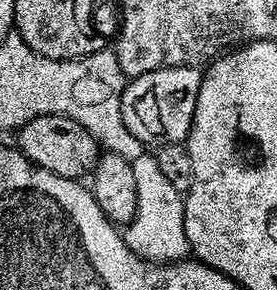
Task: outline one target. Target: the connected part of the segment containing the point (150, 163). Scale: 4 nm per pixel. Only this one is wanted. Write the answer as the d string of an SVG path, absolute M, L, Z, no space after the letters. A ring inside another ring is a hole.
M146 155L135 163L139 203L137 217L124 230L125 241L131 251L138 253L145 261L168 263L184 261L190 256L185 230L185 202L183 195L171 187L171 182L163 175L156 156Z

